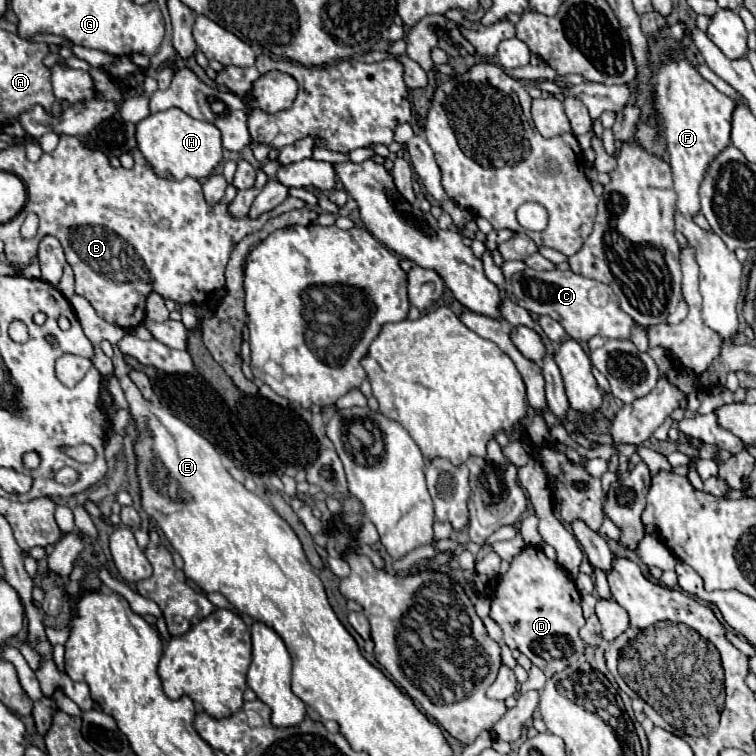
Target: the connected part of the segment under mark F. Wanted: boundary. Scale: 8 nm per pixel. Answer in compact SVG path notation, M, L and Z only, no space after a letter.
M687 58L677 62L663 62L655 72L657 88L657 116L665 128L665 142L669 152L669 164L673 172L673 190L677 194L677 210L685 216L701 212L699 206L699 184L711 160L731 144L731 114L735 100L721 94L713 84L701 78Z

